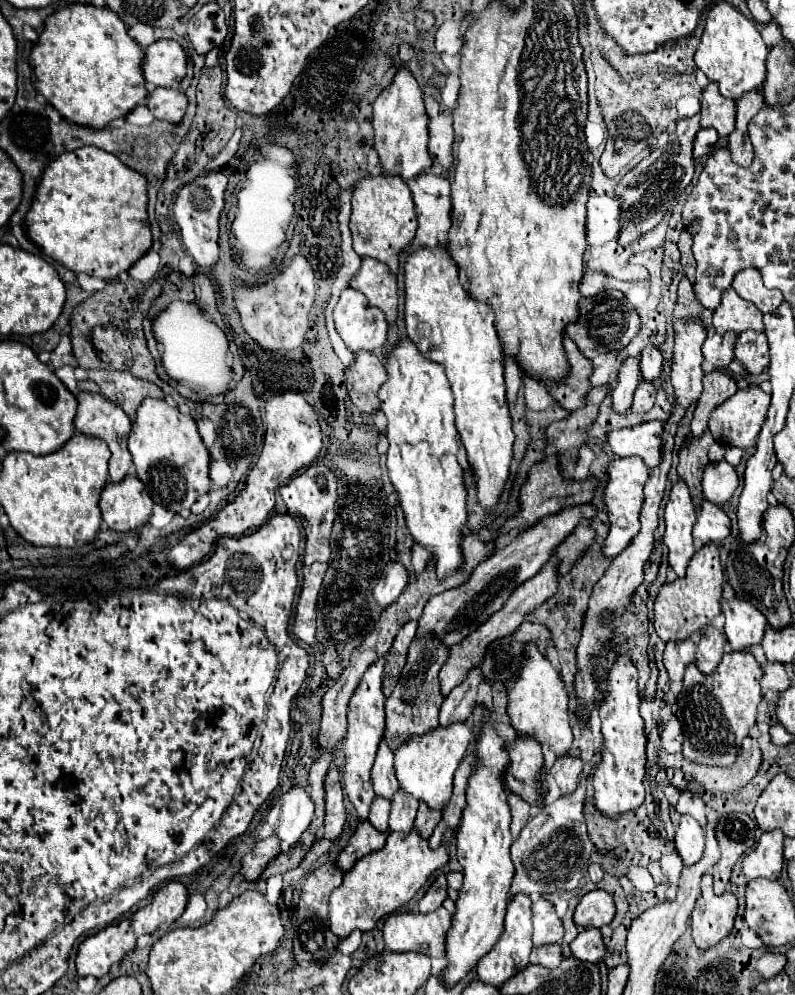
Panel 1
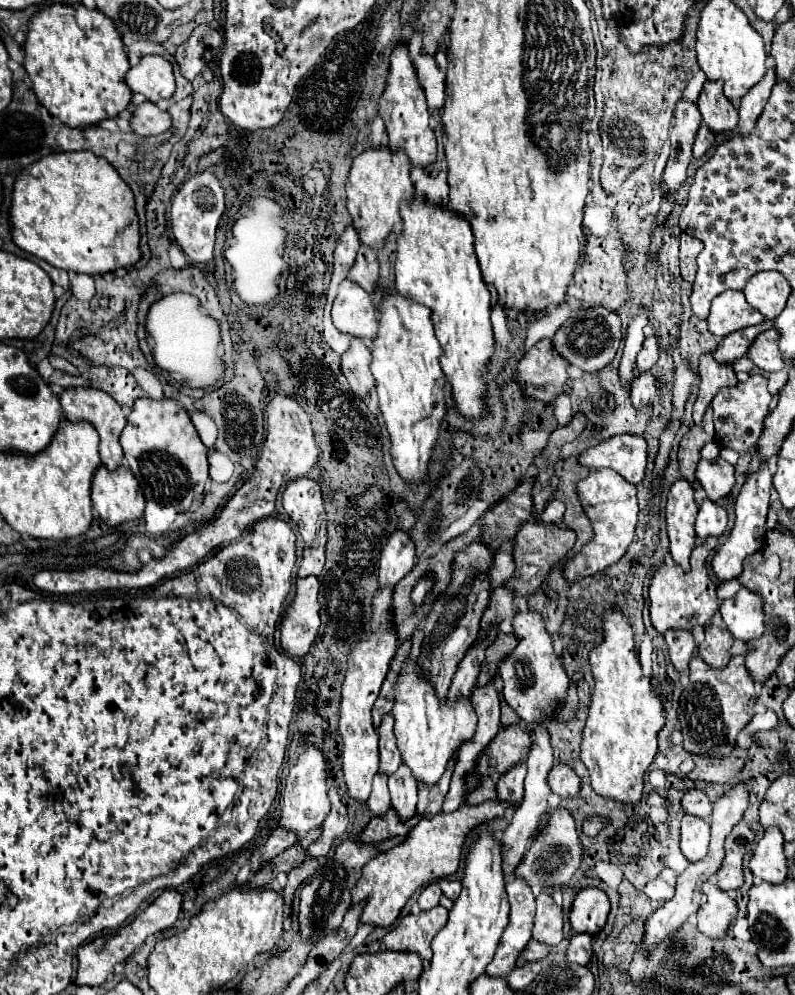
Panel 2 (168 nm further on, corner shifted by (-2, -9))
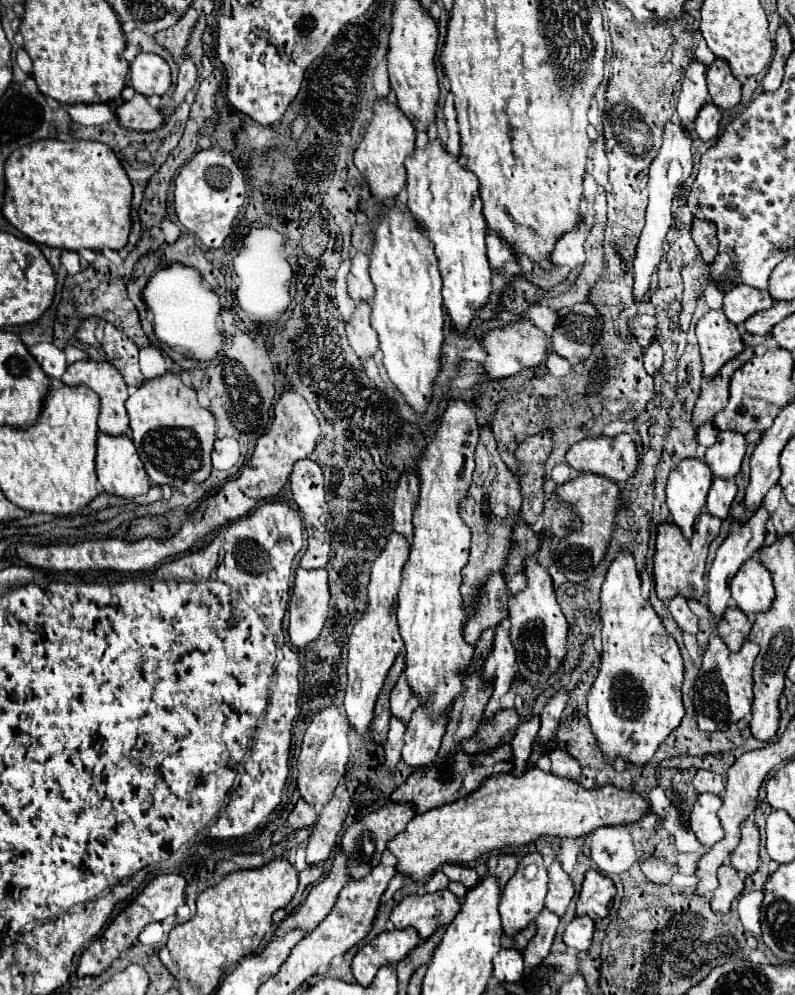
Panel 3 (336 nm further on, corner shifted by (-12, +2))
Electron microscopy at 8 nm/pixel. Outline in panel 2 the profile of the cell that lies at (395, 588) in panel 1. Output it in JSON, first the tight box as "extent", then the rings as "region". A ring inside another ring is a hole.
{"extent":[379,531,415,587],"region":[[[395,531],[379,559],[379,585],[395,587],[415,565],[415,545],[409,535]]]}

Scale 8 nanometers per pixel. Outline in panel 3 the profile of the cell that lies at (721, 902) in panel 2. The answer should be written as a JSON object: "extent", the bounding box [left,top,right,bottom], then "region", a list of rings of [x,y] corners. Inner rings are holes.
{"extent":[711,864,743,914],"region":[[[729,864],[721,866],[717,876],[719,876],[719,886],[713,892],[711,908],[717,914],[727,914],[729,908],[731,908],[731,902],[743,892],[743,880],[739,878],[737,870],[733,866],[729,866]]]}

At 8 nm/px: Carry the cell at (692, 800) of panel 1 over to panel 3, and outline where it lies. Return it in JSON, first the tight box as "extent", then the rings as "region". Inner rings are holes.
{"extent":[693,770,725,794],"region":[[[697,770],[695,778],[693,778],[693,786],[697,788],[699,794],[703,792],[713,792],[713,794],[723,794],[723,788],[725,788],[725,782],[719,774],[715,772],[709,772],[709,770]]]}

